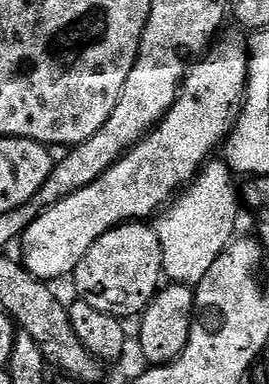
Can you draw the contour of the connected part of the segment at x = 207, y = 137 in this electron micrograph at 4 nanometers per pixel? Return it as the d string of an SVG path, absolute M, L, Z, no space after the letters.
M218 41L204 57L194 61L186 69L177 102L169 109L163 121L157 123L140 142L132 146L111 168L107 168L93 184L38 213L36 220L25 229L25 233L19 239L19 258L25 269L30 270L36 278L42 278L50 284L56 283L56 278L68 279L83 260L83 256L87 256L91 244L99 240L99 236L126 222L152 219L178 191L193 181L197 171L212 155L209 153L216 146L218 149L232 130L241 108L249 75L249 56L246 47L242 43L240 46L237 42L220 42Z

